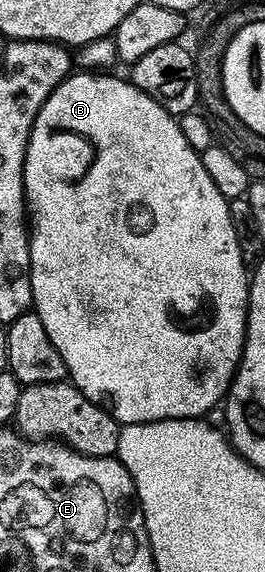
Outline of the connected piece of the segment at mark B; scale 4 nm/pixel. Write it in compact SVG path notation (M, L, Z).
M72 73L53 89L51 96L41 105L41 109L35 118L35 124L31 130L31 136L27 142L25 153L25 165L23 166L23 198L29 216L29 238L31 241L31 301L34 314L41 317L41 325L45 325L45 333L49 333L49 341L53 341L53 349L61 353L61 361L65 361L67 379L75 384L89 401L93 401L98 407L104 407L121 425L128 423L152 423L162 419L197 419L206 416L206 411L211 411L215 406L224 402L225 396L230 392L231 381L239 369L239 359L243 355L243 340L247 338L247 292L249 290L249 267L243 261L243 254L237 241L237 233L233 229L231 220L231 205L213 185L213 177L205 173L203 156L191 148L189 141L185 141L185 133L181 133L179 120L170 115L153 97L149 97L141 89L137 89L134 83L121 79L115 73Z

